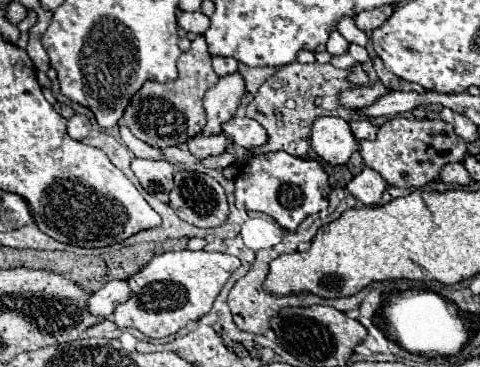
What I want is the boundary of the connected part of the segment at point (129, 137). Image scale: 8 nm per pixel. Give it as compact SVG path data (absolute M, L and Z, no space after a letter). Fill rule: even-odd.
M120 124L120 138L122 138L122 142L134 152L134 156L138 156L138 158L152 158L152 160L162 158L162 154L160 154L158 148L152 148L152 146L148 146L146 142L138 140L138 138L130 132L130 128L128 128L126 124Z

